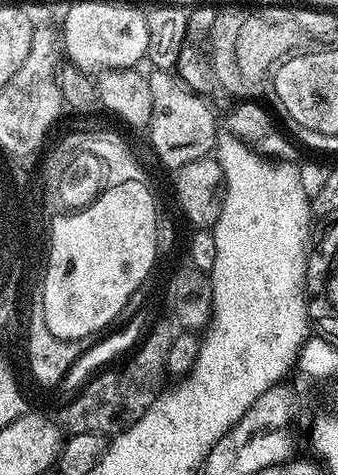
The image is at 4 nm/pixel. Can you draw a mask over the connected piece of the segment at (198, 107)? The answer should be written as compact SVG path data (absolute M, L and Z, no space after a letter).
M153 69L148 74L151 96L154 100L152 111L153 135L156 141L158 153L170 164L192 163L194 159L203 159L214 152L219 136L219 117L213 114L214 106L205 97L198 94L187 85L183 78L176 72L168 69Z

